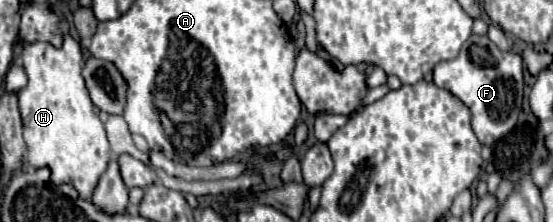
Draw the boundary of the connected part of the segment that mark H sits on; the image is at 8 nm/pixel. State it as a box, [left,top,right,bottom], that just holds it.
[19,35,113,201]

